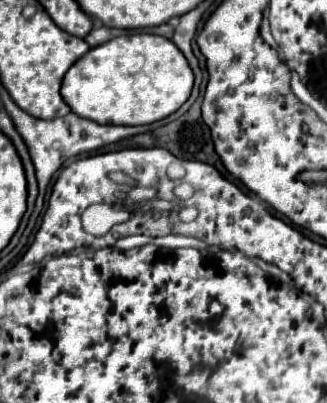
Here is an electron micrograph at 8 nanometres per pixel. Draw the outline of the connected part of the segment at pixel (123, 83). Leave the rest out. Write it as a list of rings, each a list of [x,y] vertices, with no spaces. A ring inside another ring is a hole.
[[[136,33],[110,39],[90,49],[62,81],[62,99],[76,115],[96,123],[146,125],[160,121],[186,103],[194,73],[182,51],[164,37]]]

